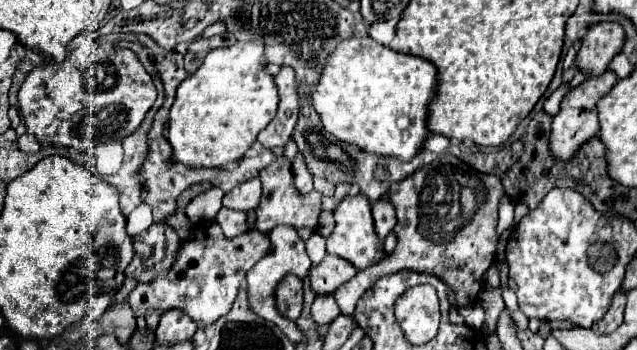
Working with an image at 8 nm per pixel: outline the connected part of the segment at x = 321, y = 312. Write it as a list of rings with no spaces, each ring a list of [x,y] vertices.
[[[321,294],[313,302],[313,320],[317,324],[329,324],[339,316],[339,306],[335,304],[333,294]]]

